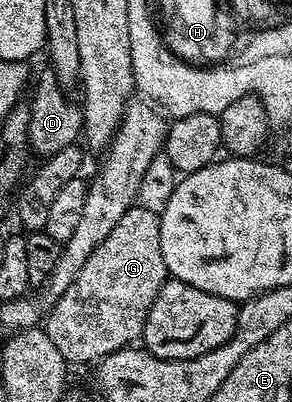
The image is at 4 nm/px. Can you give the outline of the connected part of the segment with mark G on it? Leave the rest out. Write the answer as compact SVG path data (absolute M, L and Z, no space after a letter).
M135 204L90 253L70 288L52 303L46 314L50 340L69 364L96 364L107 354L139 343L146 316L169 278L166 260L162 260L160 216Z

